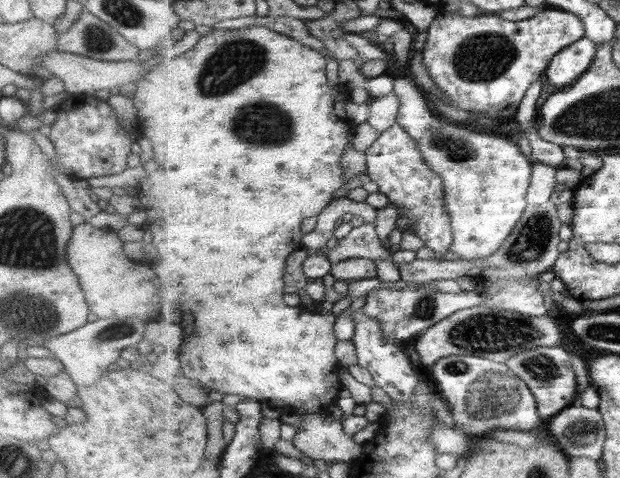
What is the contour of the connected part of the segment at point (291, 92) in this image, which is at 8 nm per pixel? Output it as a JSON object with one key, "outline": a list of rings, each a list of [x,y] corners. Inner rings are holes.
{"outline":[[[263,25],[209,32],[199,31],[195,36],[185,40],[178,48],[166,50],[153,56],[143,76],[132,86],[130,93],[133,105],[137,109],[137,118],[134,125],[141,134],[145,145],[145,158],[148,167],[145,170],[141,183],[137,186],[139,200],[139,217],[145,235],[144,250],[146,253],[135,252],[124,246],[115,231],[99,230],[87,222],[81,222],[72,228],[71,236],[67,241],[65,252],[66,261],[77,282],[81,287],[84,301],[91,314],[98,319],[138,318],[139,320],[160,320],[157,316],[165,312],[193,312],[195,314],[195,332],[185,336],[182,344],[183,350],[177,352],[182,362],[184,376],[199,382],[207,390],[219,391],[224,394],[238,394],[247,399],[269,403],[294,414],[299,414],[301,424],[292,440],[294,446],[312,459],[330,462],[351,462],[362,452],[364,445],[357,444],[343,430],[343,424],[332,415],[332,406],[337,404],[337,394],[341,392],[341,365],[335,356],[338,336],[335,334],[335,315],[321,315],[313,312],[304,315],[303,308],[289,306],[284,299],[285,270],[287,260],[295,250],[301,249],[303,220],[318,217],[329,204],[335,200],[333,192],[345,186],[343,168],[339,164],[341,154],[348,145],[347,131],[354,130],[351,119],[345,112],[345,103],[351,100],[350,92],[345,85],[339,83],[329,86],[327,80],[327,60],[319,52],[307,47],[293,38],[270,30]]]}

